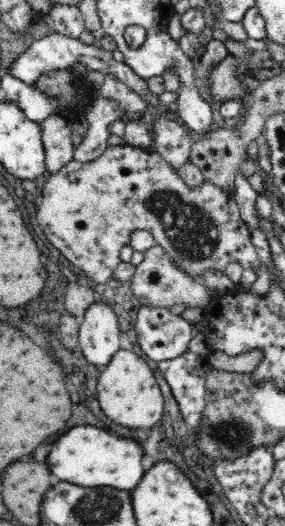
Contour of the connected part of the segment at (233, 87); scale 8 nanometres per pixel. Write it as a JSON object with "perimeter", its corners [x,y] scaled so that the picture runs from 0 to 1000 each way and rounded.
{"perimeter":[[[800,105],[740,133],[730,158],[716,167],[716,177],[733,192],[825,190],[825,184],[863,179],[846,154],[832,152],[825,127],[832,127],[832,112]]]}

